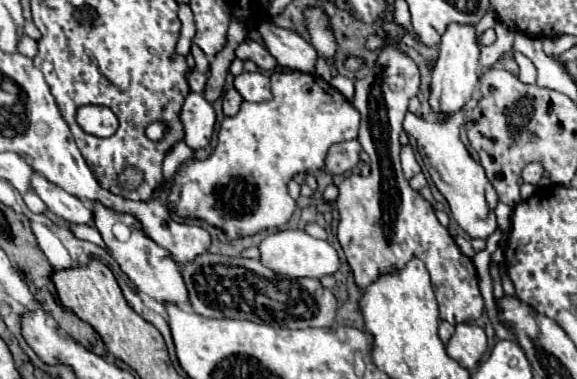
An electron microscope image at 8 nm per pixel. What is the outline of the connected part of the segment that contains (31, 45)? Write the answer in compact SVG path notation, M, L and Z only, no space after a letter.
M22 34L22 36L20 36L20 42L18 42L18 52L24 54L24 56L28 56L28 58L34 58L36 52L38 52L36 40L32 40L32 38L28 38L26 34Z

